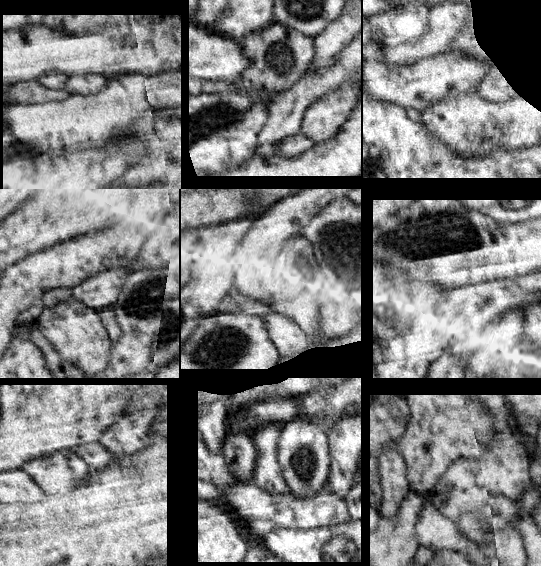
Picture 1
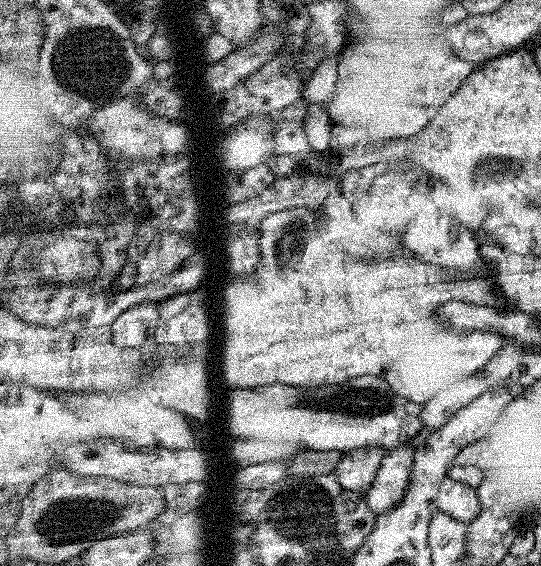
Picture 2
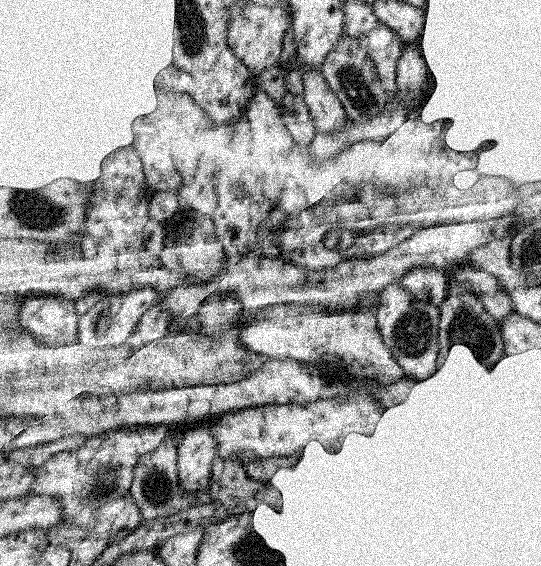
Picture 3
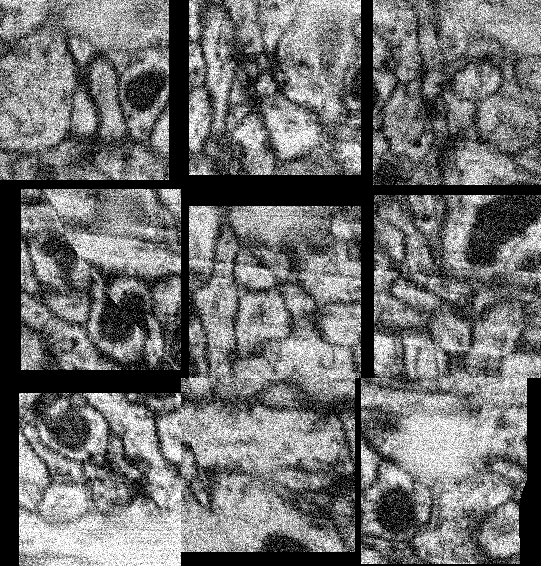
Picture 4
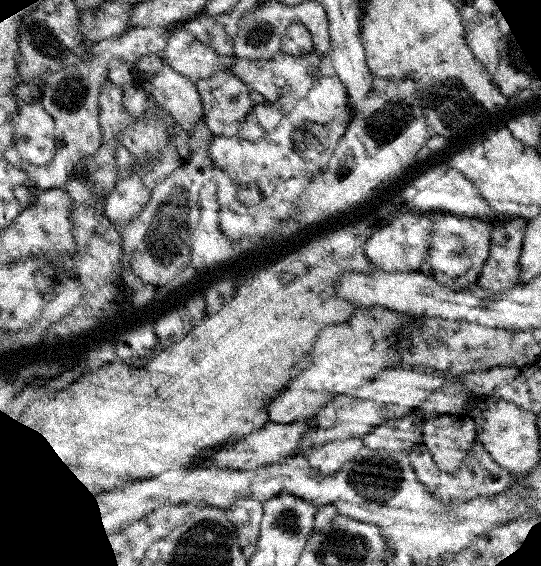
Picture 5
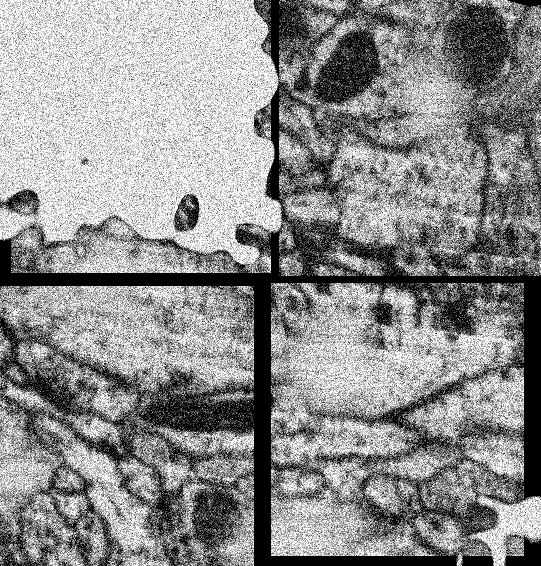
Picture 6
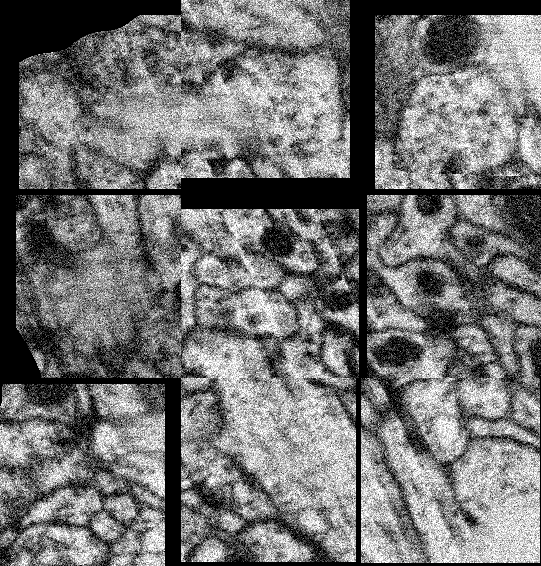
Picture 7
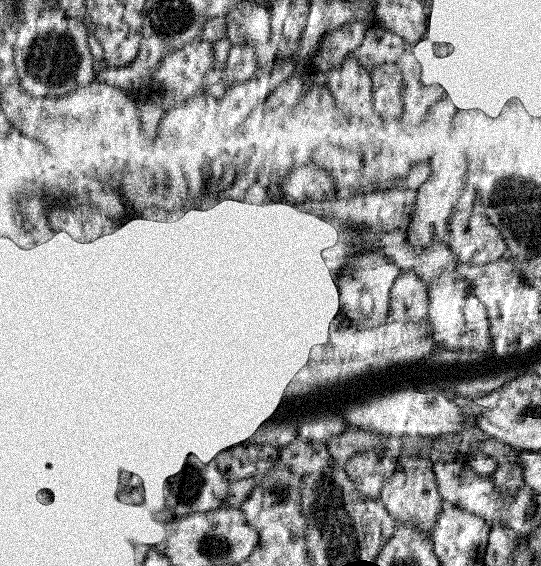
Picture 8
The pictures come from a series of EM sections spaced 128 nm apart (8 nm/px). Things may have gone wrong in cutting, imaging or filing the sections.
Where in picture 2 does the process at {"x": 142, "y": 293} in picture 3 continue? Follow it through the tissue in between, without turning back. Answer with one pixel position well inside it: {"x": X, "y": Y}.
{"x": 139, "y": 326}

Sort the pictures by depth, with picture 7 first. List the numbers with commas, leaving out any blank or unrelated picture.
7, 6, 2, 8, 5, 1, 3, 4

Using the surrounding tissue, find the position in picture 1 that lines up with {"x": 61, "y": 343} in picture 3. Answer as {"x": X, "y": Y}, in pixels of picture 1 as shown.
{"x": 115, "y": 481}

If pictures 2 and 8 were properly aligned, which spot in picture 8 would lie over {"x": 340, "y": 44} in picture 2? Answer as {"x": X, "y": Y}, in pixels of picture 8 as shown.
{"x": 364, "y": 31}

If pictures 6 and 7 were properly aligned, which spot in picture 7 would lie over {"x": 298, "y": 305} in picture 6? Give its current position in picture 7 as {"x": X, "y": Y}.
{"x": 256, "y": 268}

